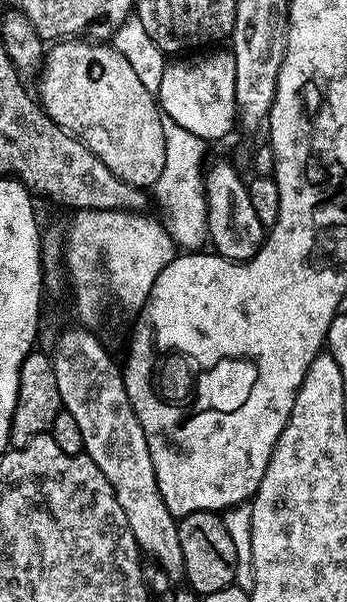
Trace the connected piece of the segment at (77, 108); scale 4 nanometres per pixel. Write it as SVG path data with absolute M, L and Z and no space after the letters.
M60 40L47 51L39 71L39 105L52 121L62 129L80 139L122 180L141 188L155 187L158 176L162 176L162 164L166 164L166 136L162 132L162 111L153 91L138 80L130 60L116 50L115 45L95 40Z

